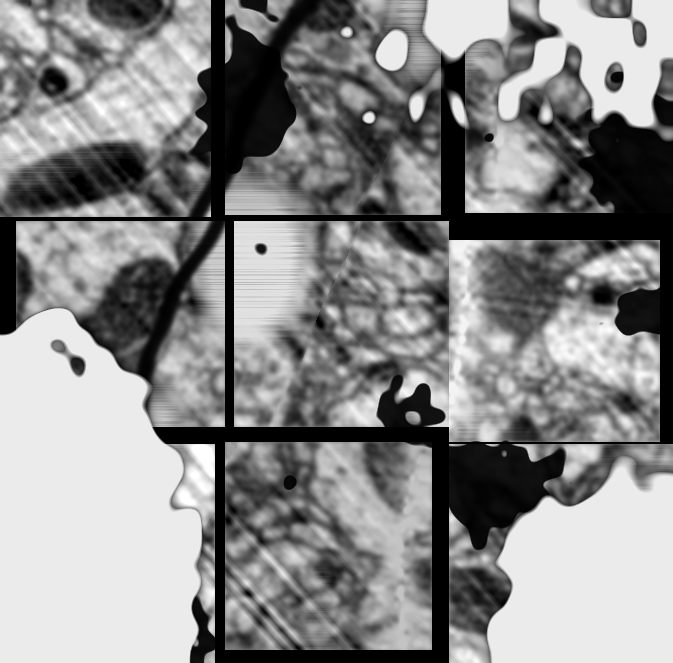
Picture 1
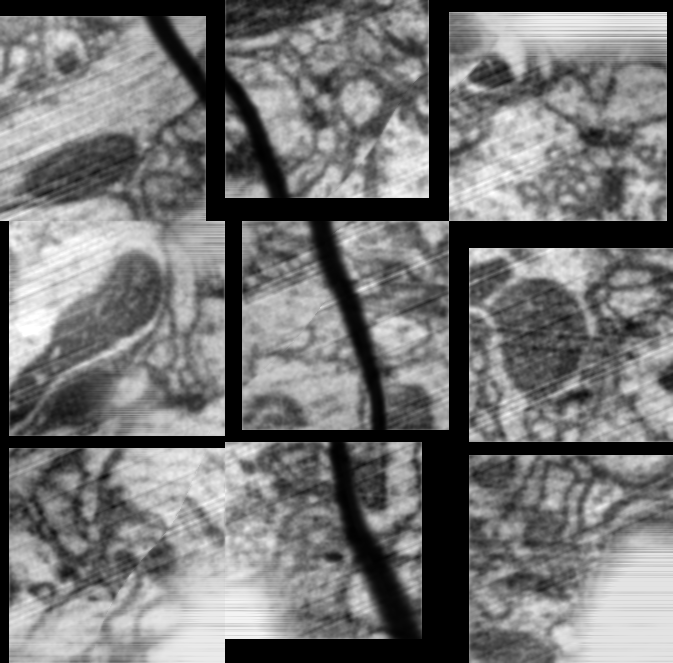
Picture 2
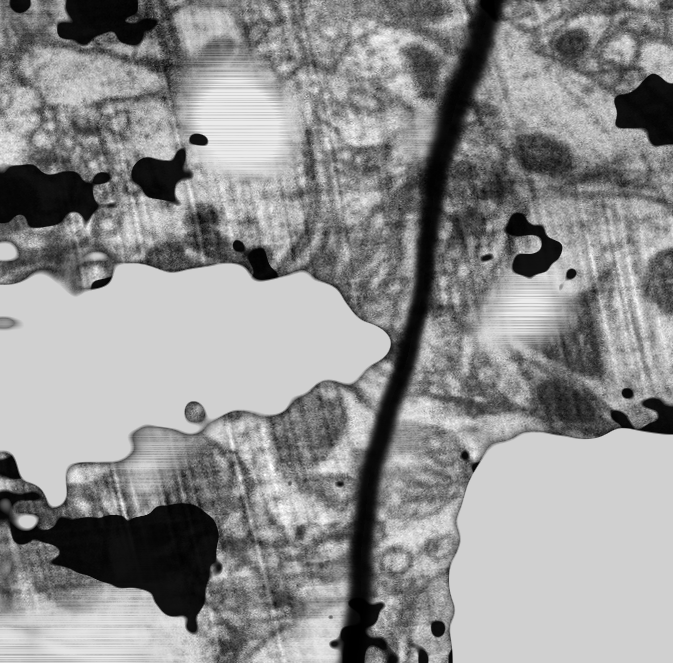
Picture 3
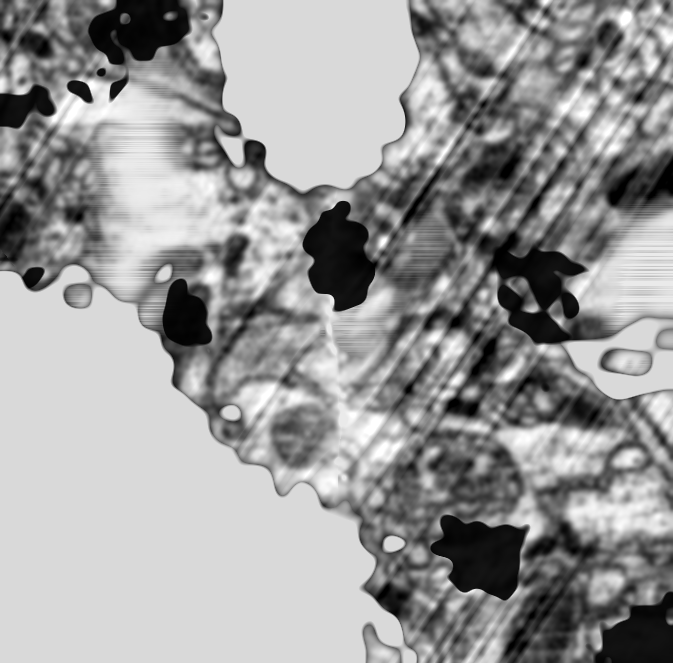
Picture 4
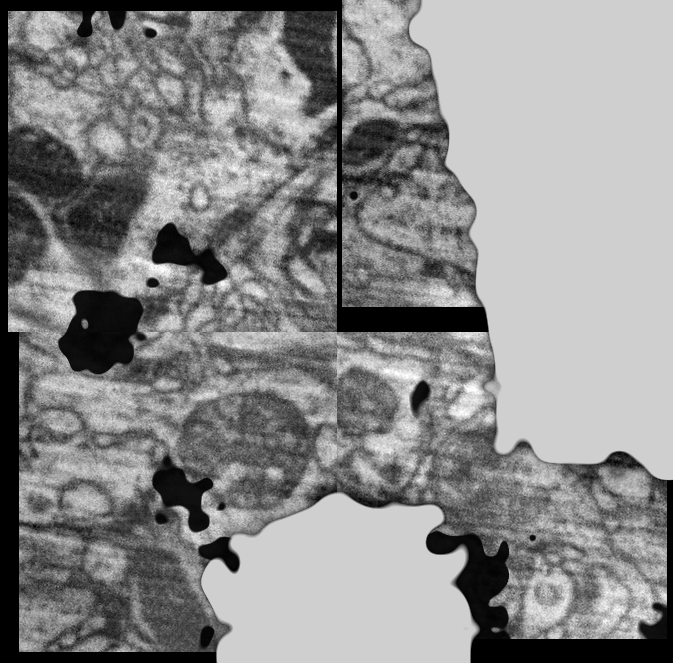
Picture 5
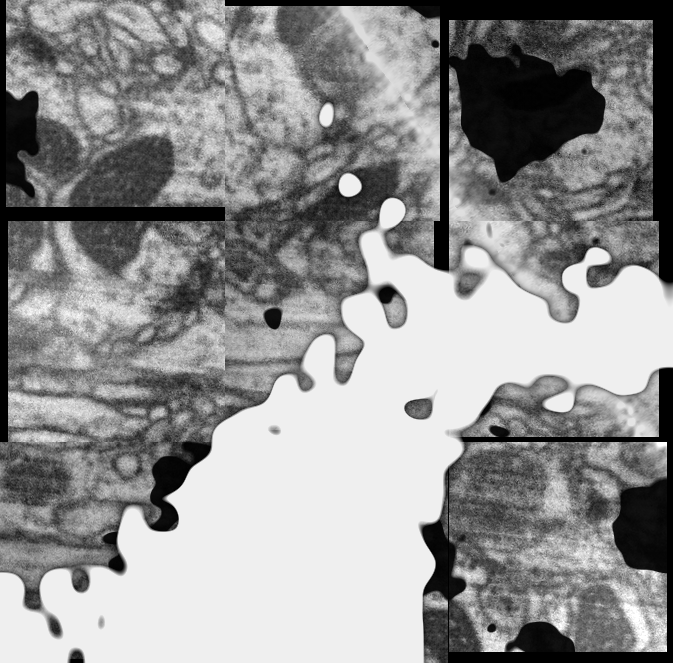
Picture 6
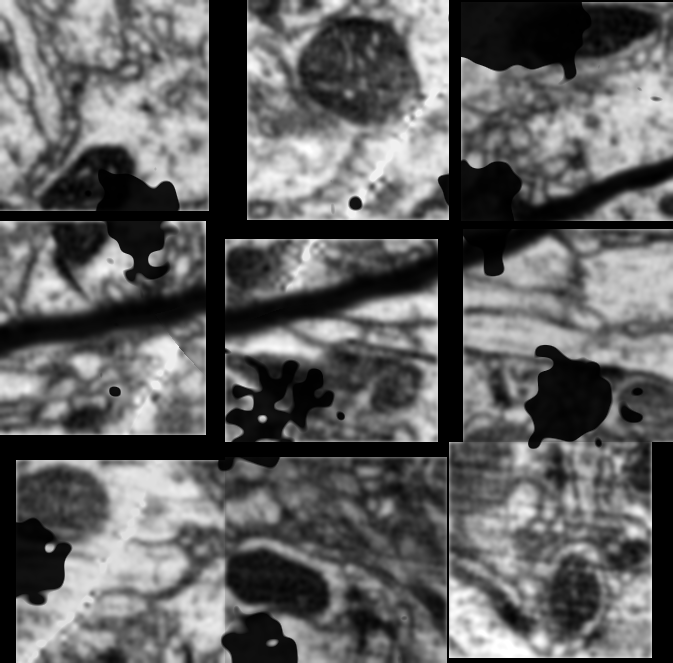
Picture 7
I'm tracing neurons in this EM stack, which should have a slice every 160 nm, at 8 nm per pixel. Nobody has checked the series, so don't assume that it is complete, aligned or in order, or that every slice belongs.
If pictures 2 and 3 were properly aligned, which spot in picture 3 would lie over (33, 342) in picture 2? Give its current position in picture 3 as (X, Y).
(626, 351)

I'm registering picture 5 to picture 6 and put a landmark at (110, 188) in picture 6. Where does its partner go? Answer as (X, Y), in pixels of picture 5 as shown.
(105, 203)

